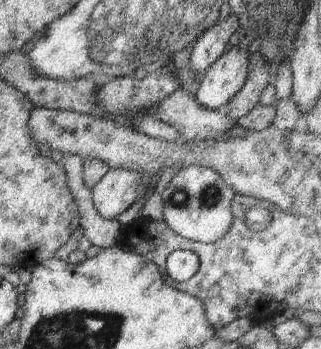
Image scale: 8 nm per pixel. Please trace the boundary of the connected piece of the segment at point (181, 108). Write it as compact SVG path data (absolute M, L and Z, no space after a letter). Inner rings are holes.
M177 89L173 94L165 96L155 108L151 108L153 116L165 124L171 125L182 140L217 140L229 132L234 121L224 110L211 110L199 106L194 96L184 89Z

